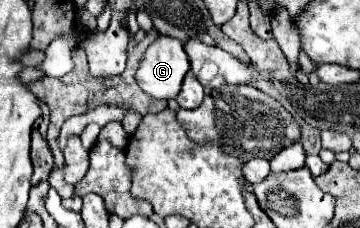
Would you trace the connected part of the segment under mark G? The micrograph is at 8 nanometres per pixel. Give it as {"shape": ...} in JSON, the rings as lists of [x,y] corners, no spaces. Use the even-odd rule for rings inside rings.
{"shape":[[[159,36],[145,52],[137,70],[137,84],[153,98],[171,100],[179,94],[189,60],[183,44],[169,36]]]}

